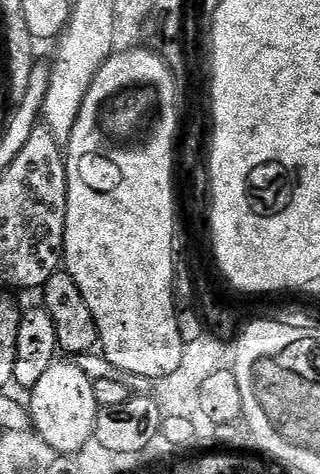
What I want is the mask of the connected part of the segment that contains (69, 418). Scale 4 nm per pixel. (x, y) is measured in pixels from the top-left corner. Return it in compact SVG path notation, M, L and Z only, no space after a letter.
M57 360L31 390L30 413L35 433L60 456L76 456L87 442L93 441L96 416L101 409L94 396L94 383L72 360Z

